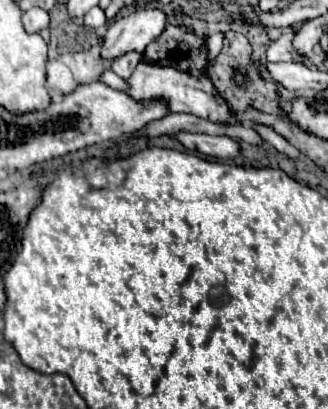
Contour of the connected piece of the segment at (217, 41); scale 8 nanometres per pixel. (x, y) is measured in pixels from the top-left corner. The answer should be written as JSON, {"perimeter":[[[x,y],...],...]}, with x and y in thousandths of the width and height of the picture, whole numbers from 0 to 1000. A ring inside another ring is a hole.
{"perimeter":[[[662,78],[634,90],[631,117],[634,117],[634,147],[652,144],[674,125],[680,115],[680,90],[677,78]]]}

